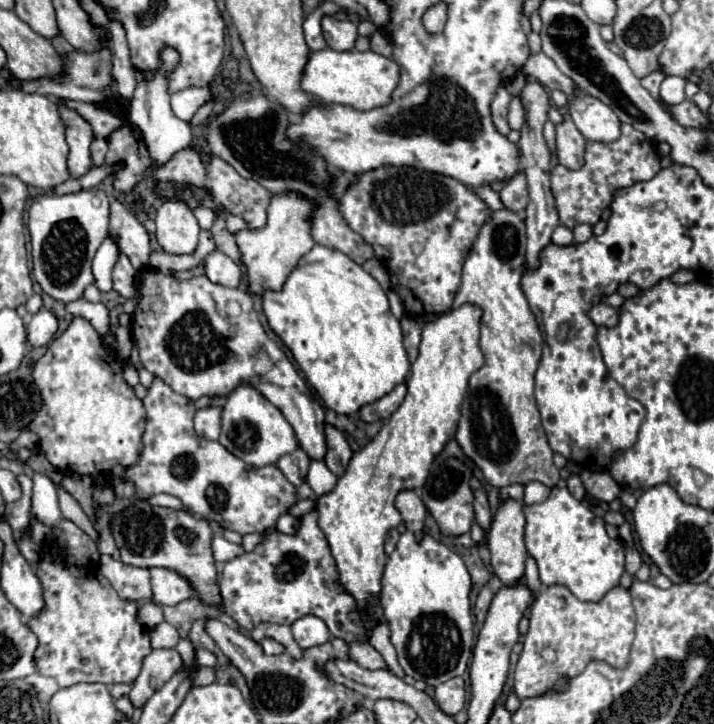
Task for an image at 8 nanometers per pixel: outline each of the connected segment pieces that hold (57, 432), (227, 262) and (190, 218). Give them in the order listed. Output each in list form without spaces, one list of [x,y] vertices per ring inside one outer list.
[[[74,318],[68,330],[50,344],[48,352],[34,366],[34,382],[42,392],[44,404],[28,430],[40,436],[40,450],[44,450],[48,458],[68,458],[66,472],[74,470],[98,478],[98,474],[108,472],[112,464],[120,462],[124,468],[128,468],[140,456],[146,410],[142,400],[138,400],[134,390],[124,382],[122,364],[114,356],[114,352],[104,348],[100,334],[88,320]]]
[[[214,250],[212,254],[206,256],[204,262],[206,262],[206,276],[212,282],[228,286],[228,288],[238,288],[242,284],[244,276],[240,266],[232,258],[228,258],[224,252]]]
[[[166,200],[156,210],[156,238],[170,254],[194,252],[200,226],[184,200]]]

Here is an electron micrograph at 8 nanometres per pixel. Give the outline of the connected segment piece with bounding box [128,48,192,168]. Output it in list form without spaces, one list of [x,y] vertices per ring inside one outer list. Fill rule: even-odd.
[[[164,48],[162,50],[162,68],[156,74],[150,72],[138,72],[136,70],[136,92],[134,98],[130,102],[130,112],[128,112],[128,122],[138,126],[144,134],[146,140],[146,148],[152,160],[152,168],[160,168],[164,166],[168,160],[172,160],[172,156],[180,150],[184,150],[190,140],[192,140],[192,133],[189,130],[188,122],[178,120],[172,110],[170,110],[170,92],[168,92],[168,80],[164,78],[166,72],[170,72],[174,66],[178,64],[178,54],[172,48]]]

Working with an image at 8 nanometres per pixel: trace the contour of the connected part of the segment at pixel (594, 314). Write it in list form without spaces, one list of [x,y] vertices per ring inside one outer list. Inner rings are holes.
[[[600,302],[600,304],[596,304],[588,310],[588,318],[596,326],[616,326],[618,324],[618,310],[604,304],[604,302]]]

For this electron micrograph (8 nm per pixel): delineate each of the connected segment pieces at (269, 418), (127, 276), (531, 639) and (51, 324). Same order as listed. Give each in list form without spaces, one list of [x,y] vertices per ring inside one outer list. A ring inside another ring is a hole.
[[[236,386],[226,396],[226,404],[222,408],[222,434],[218,442],[228,452],[256,468],[274,464],[280,456],[298,448],[298,438],[288,420],[252,386]]]
[[[120,254],[114,268],[114,290],[124,298],[132,298],[136,294],[136,270],[124,254]]]
[[[566,586],[544,588],[530,614],[530,630],[524,638],[524,650],[516,664],[514,690],[518,698],[544,694],[548,688],[564,688],[564,678],[580,674],[590,660],[604,660],[610,666],[624,668],[634,640],[636,614],[626,588],[612,588],[600,602],[578,600]]]
[[[42,308],[34,314],[32,326],[28,324],[28,344],[30,346],[46,346],[52,342],[54,334],[58,332],[58,318],[54,312]]]

